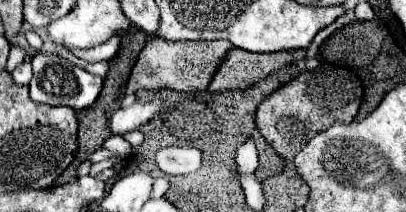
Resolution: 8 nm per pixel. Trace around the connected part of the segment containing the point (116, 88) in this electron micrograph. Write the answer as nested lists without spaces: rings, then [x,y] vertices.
[[[129,29],[129,31],[125,31],[125,33],[121,35],[121,49],[119,49],[119,53],[109,61],[109,75],[105,77],[103,91],[99,93],[97,101],[95,101],[89,109],[83,109],[83,111],[77,113],[77,119],[79,119],[79,131],[77,131],[79,151],[77,151],[77,155],[75,155],[73,163],[71,163],[71,165],[65,169],[65,173],[55,181],[55,185],[65,185],[65,183],[69,183],[71,179],[75,179],[75,177],[77,177],[77,167],[79,167],[79,163],[83,163],[85,159],[89,159],[91,149],[97,151],[97,149],[103,145],[103,141],[111,135],[111,133],[109,133],[109,127],[107,127],[107,121],[109,121],[109,117],[113,115],[113,111],[119,109],[119,101],[121,101],[121,97],[123,97],[123,93],[125,93],[123,87],[127,85],[127,77],[129,77],[129,73],[131,73],[131,67],[135,65],[135,59],[137,59],[137,55],[139,55],[139,51],[141,51],[143,47],[145,47],[145,37],[143,37],[141,31]]]

